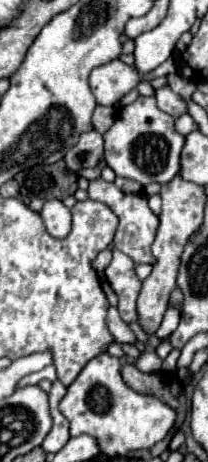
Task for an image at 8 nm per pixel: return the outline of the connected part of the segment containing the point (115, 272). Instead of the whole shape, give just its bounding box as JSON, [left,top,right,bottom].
[105,249,141,323]

